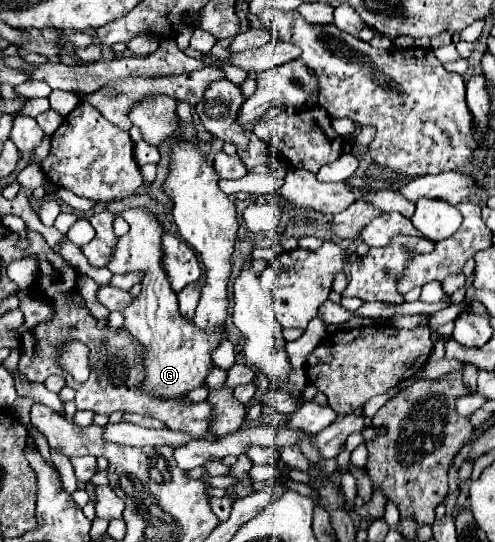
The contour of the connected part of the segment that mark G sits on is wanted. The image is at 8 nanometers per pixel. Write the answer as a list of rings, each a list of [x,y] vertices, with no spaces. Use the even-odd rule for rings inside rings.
[[[139,206],[129,208],[121,214],[131,230],[119,238],[119,244],[109,262],[113,274],[141,272],[141,296],[135,304],[123,310],[124,327],[141,342],[145,380],[143,390],[161,400],[177,400],[195,388],[205,386],[207,374],[213,370],[213,350],[219,346],[223,334],[203,334],[189,320],[179,314],[177,296],[169,284],[167,272],[163,268],[163,226],[157,216]]]

